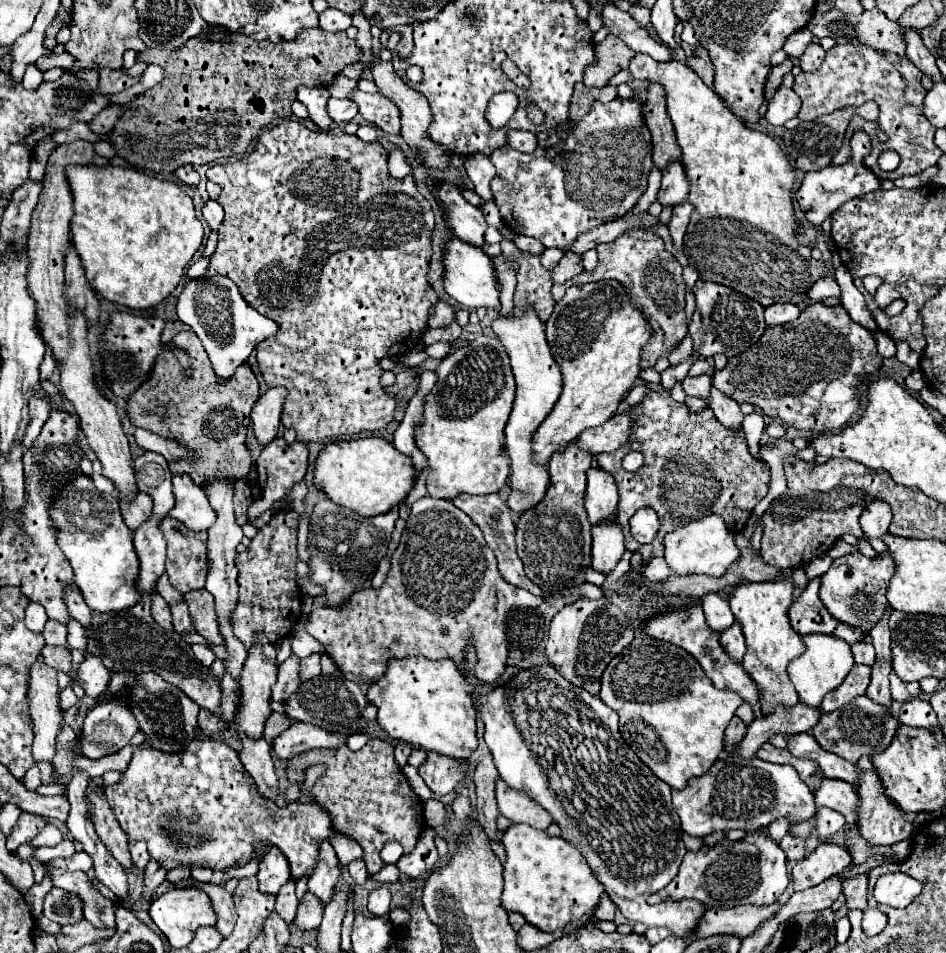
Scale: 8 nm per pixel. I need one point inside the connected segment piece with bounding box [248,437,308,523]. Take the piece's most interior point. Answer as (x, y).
(280, 466)

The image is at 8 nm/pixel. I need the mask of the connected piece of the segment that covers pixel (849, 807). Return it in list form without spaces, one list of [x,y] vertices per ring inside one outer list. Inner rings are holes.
[[[824,779],[820,789],[814,793],[814,801],[816,801],[816,809],[830,807],[840,811],[848,823],[858,823],[862,799],[850,783]]]

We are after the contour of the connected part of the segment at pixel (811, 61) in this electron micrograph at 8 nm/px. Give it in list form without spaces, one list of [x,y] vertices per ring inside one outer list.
[[[812,41],[808,47],[806,47],[806,51],[804,51],[804,55],[800,57],[800,67],[802,67],[802,71],[814,71],[814,69],[818,69],[820,65],[822,65],[822,57],[826,55],[826,51],[822,49],[822,45],[820,43],[816,43],[816,41]]]

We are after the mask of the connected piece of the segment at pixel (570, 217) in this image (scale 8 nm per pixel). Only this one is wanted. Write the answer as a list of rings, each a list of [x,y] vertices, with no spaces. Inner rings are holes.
[[[618,97],[610,103],[594,101],[590,113],[568,131],[564,151],[554,159],[544,157],[544,149],[556,143],[554,135],[540,141],[536,151],[528,155],[508,145],[496,149],[490,155],[498,171],[498,177],[492,179],[492,195],[504,225],[514,235],[528,235],[544,247],[568,251],[578,235],[628,213],[646,191],[652,167],[652,139],[640,107],[638,97]],[[504,183],[516,189],[514,197],[502,191]]]

